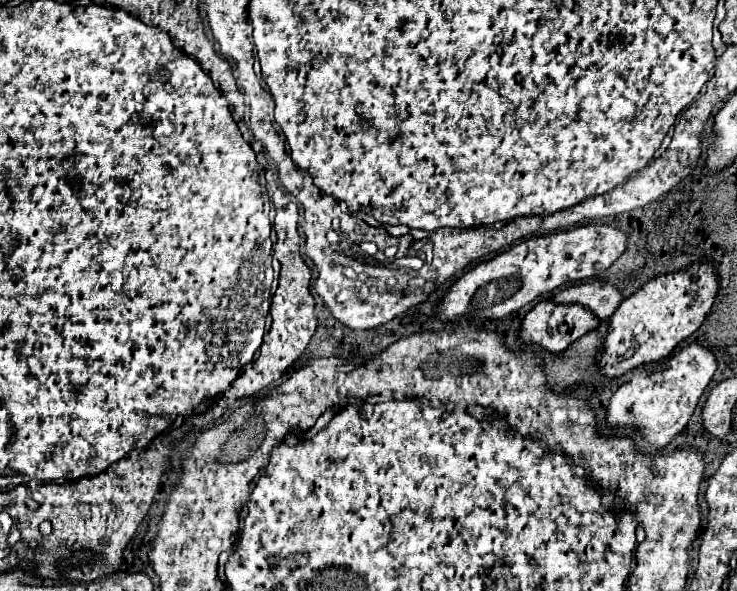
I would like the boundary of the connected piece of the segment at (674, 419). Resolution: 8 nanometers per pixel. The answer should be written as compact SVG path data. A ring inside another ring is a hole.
M691 342L665 360L663 366L647 372L637 372L629 382L621 384L607 406L607 422L611 426L635 426L643 438L655 448L665 448L675 434L689 422L701 394L709 386L717 370L717 360L711 350L699 342Z

